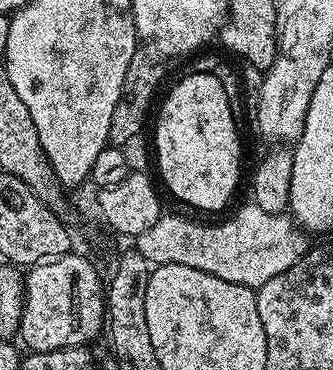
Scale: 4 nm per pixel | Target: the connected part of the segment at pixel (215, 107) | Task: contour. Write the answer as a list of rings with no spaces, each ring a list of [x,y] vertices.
[[[197,71],[187,74],[169,89],[160,107],[160,116],[156,119],[156,167],[160,170],[159,182],[164,182],[169,193],[181,199],[188,207],[197,207],[200,211],[220,211],[231,201],[240,183],[238,124],[230,113],[230,101],[226,101],[226,89],[222,89],[218,77]]]

